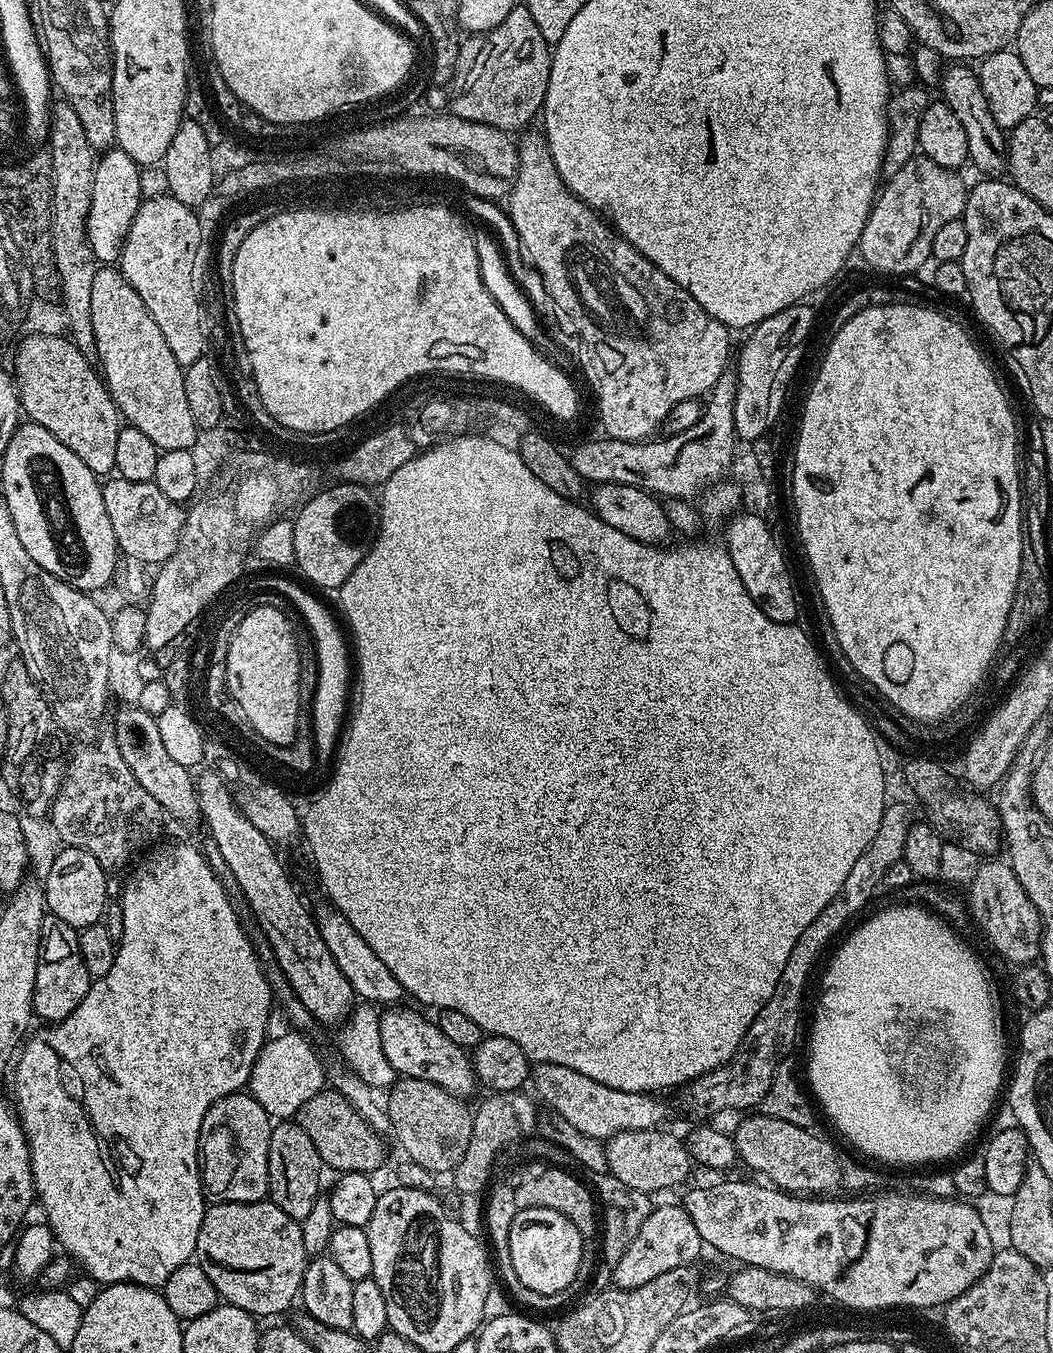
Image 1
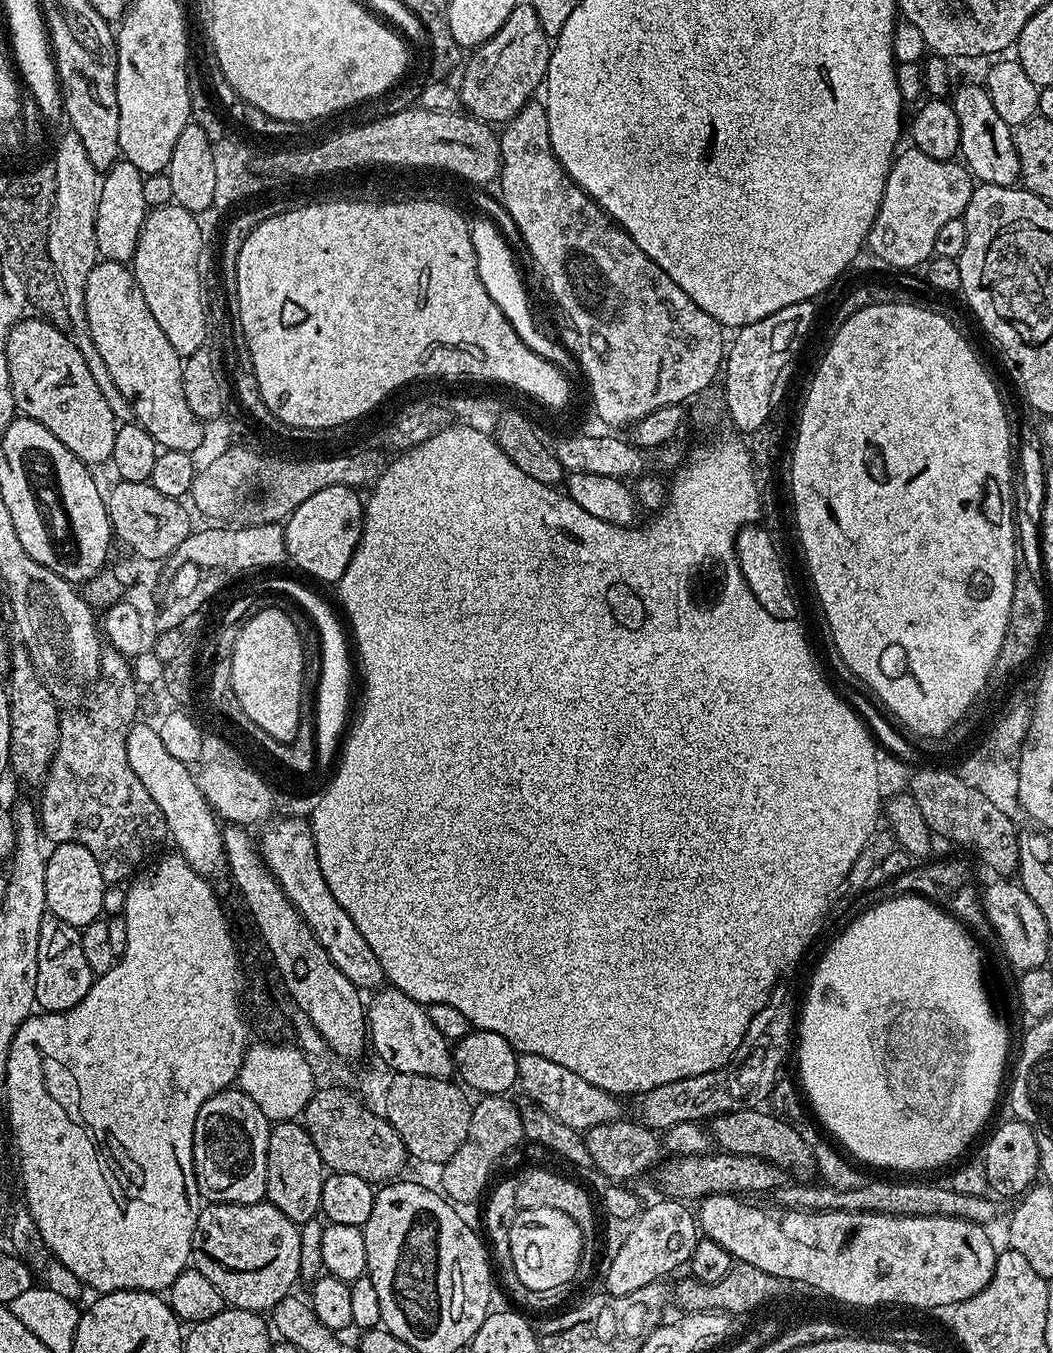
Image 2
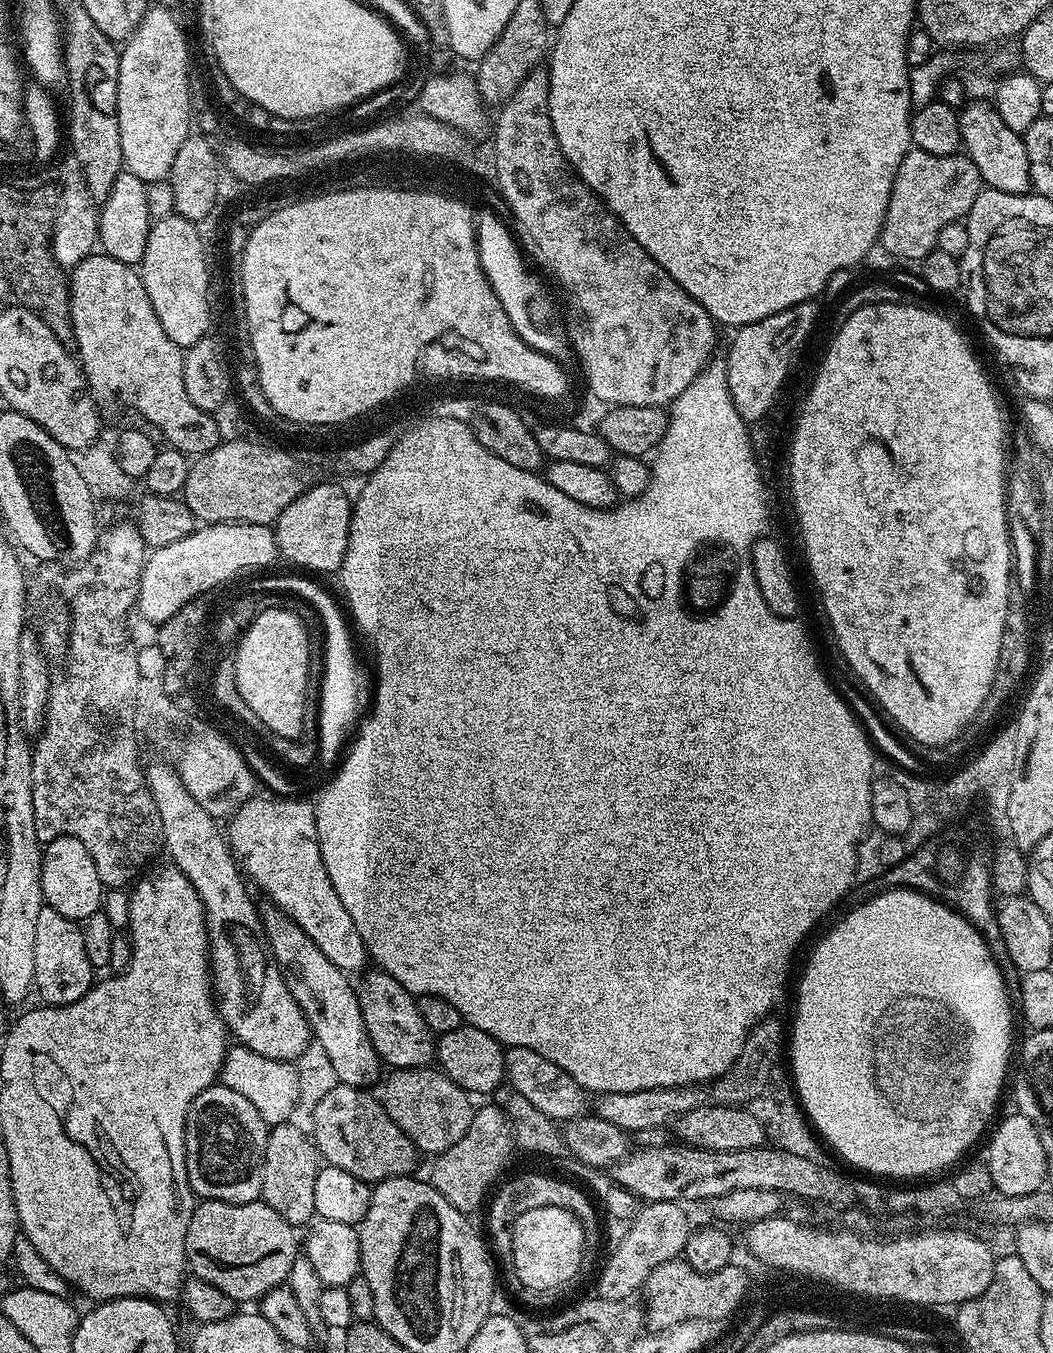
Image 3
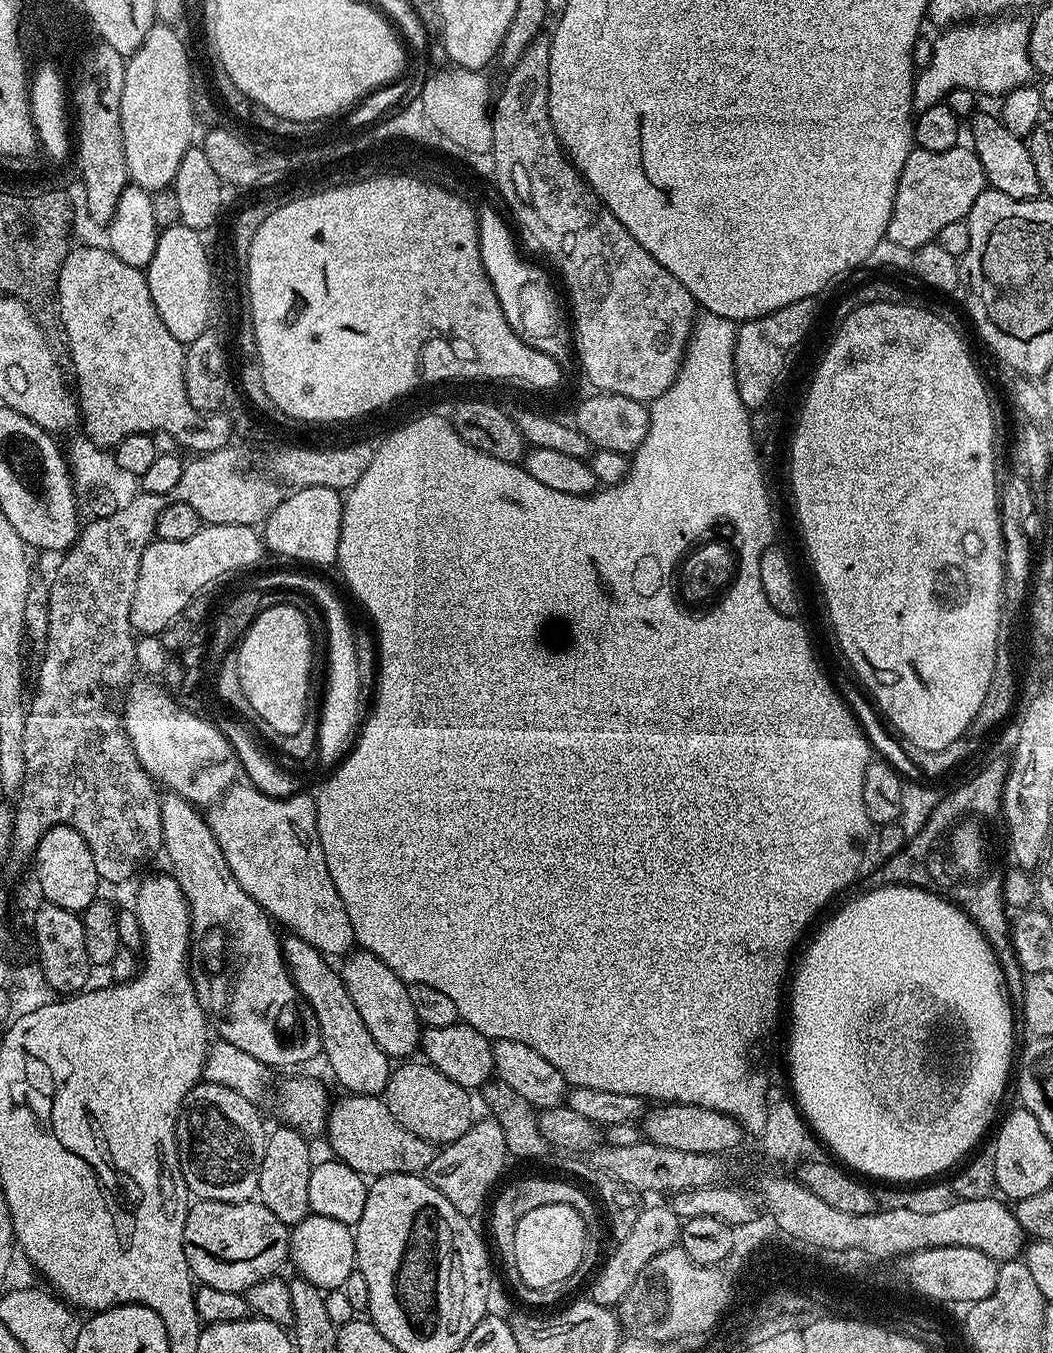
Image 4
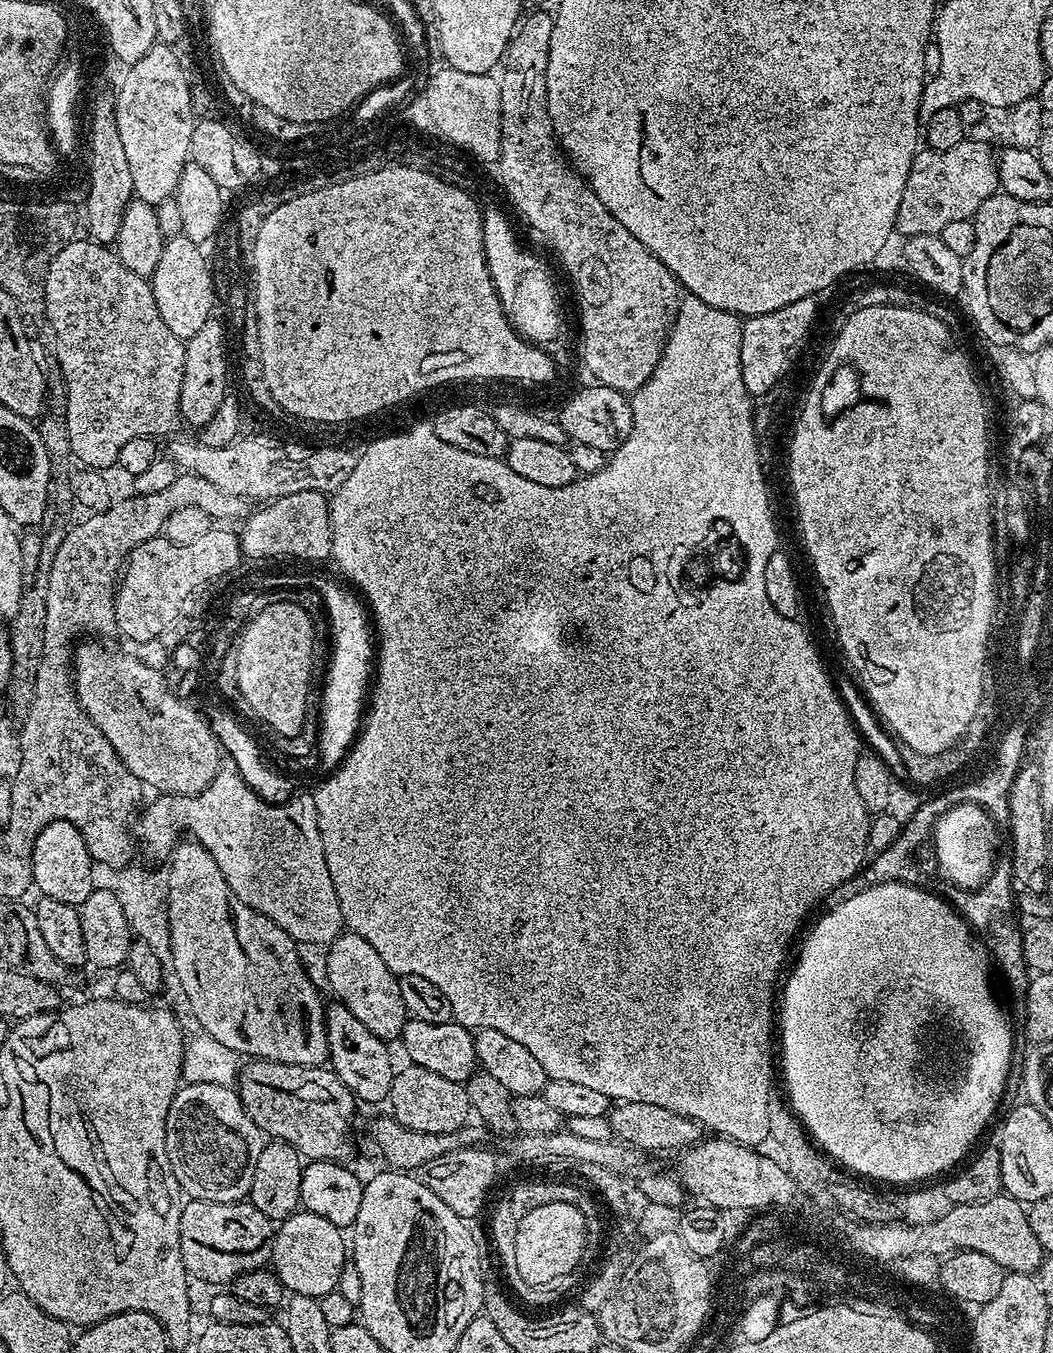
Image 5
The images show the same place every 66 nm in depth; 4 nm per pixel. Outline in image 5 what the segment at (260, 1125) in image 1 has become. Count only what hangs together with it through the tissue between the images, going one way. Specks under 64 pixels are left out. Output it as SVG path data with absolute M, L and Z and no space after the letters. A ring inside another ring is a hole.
M184 1084L176 1089L176 1097L170 1102L170 1110L166 1114L166 1154L181 1193L193 1200L227 1204L243 1201L251 1190L258 1156L265 1143L264 1133L250 1118L250 1114L246 1114L240 1093L235 1087L227 1084Z

